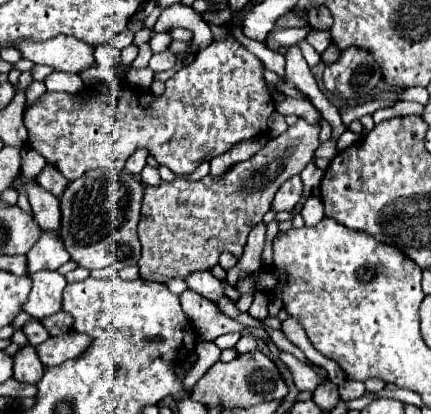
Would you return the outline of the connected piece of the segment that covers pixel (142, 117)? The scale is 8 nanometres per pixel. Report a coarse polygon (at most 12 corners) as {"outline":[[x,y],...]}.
{"outline":[[232,33],[150,109],[46,91],[28,145],[74,181],[148,149],[176,175],[266,131],[264,63]]}

